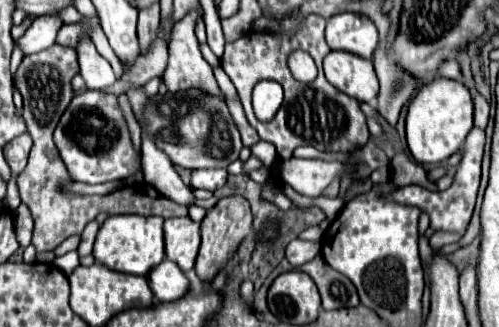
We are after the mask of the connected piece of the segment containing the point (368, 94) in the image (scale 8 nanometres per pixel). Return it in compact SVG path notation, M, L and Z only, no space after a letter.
M329 52L323 60L323 70L327 80L343 94L349 94L357 102L375 100L379 82L371 60L357 58L349 52Z

